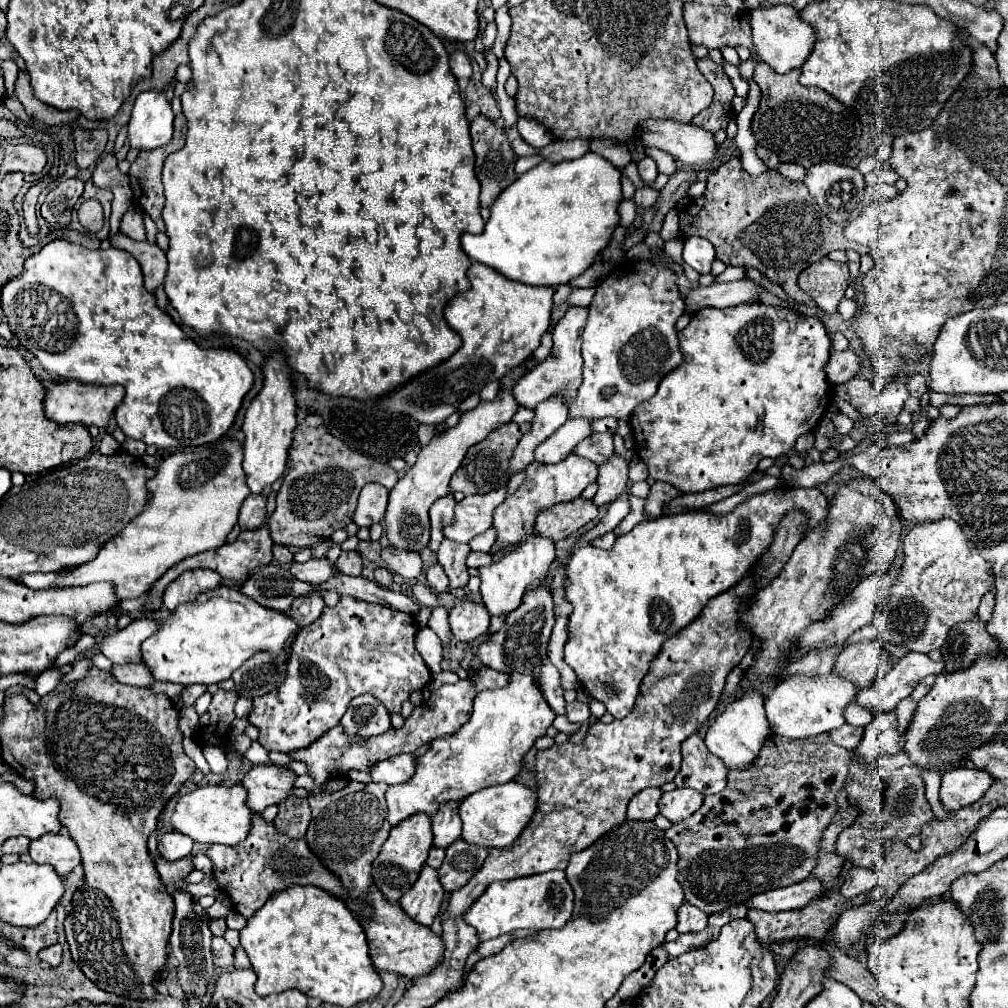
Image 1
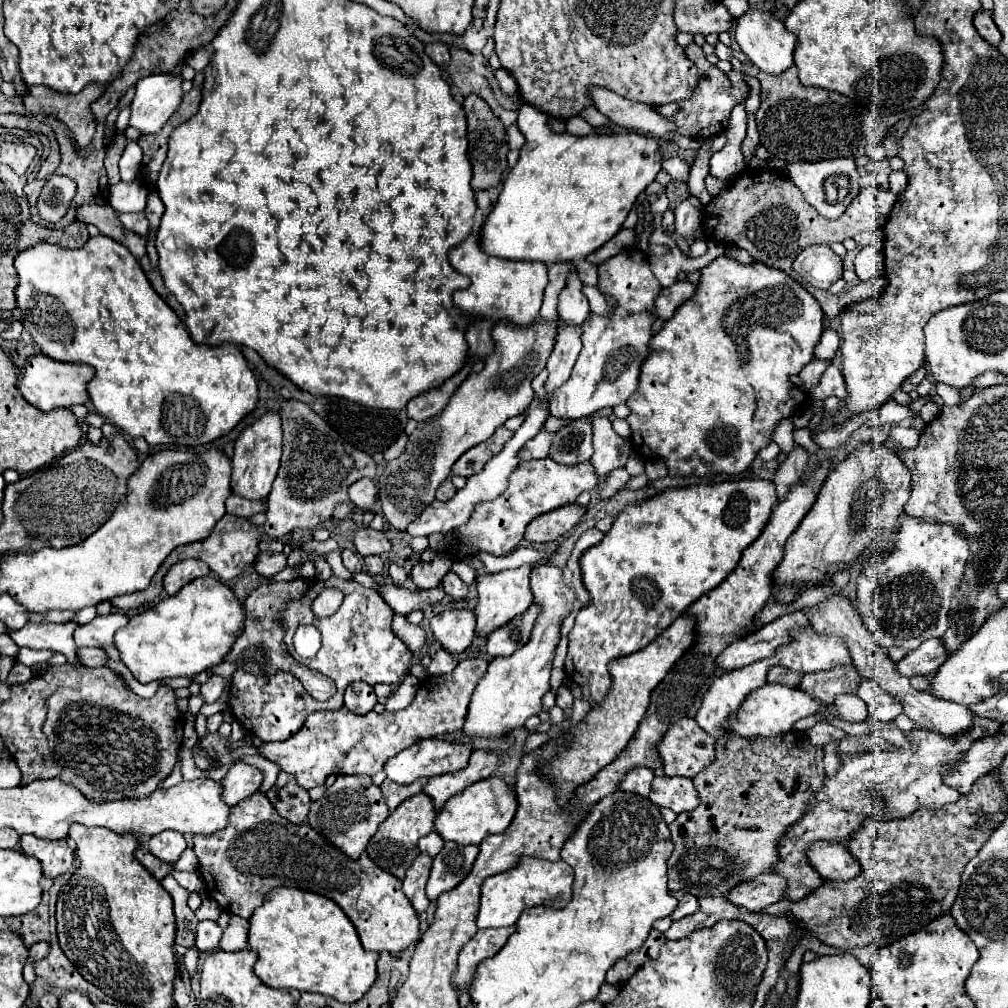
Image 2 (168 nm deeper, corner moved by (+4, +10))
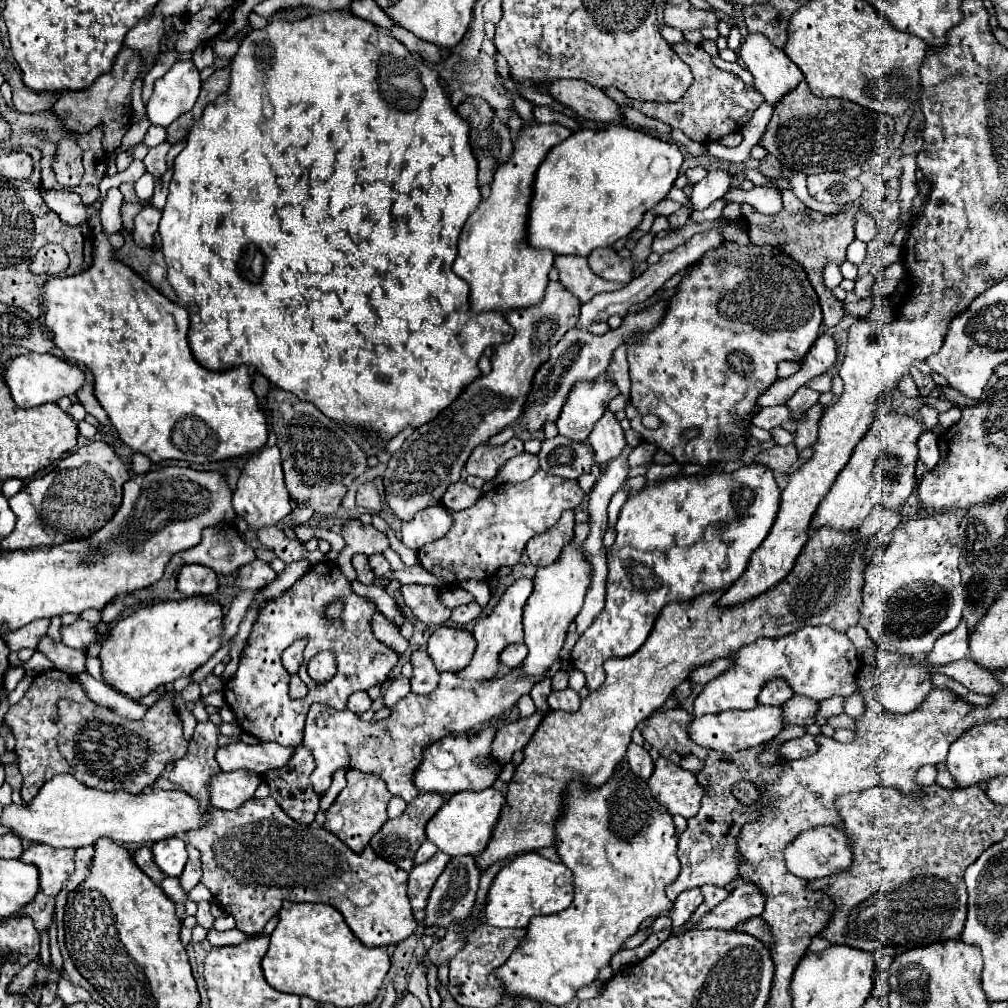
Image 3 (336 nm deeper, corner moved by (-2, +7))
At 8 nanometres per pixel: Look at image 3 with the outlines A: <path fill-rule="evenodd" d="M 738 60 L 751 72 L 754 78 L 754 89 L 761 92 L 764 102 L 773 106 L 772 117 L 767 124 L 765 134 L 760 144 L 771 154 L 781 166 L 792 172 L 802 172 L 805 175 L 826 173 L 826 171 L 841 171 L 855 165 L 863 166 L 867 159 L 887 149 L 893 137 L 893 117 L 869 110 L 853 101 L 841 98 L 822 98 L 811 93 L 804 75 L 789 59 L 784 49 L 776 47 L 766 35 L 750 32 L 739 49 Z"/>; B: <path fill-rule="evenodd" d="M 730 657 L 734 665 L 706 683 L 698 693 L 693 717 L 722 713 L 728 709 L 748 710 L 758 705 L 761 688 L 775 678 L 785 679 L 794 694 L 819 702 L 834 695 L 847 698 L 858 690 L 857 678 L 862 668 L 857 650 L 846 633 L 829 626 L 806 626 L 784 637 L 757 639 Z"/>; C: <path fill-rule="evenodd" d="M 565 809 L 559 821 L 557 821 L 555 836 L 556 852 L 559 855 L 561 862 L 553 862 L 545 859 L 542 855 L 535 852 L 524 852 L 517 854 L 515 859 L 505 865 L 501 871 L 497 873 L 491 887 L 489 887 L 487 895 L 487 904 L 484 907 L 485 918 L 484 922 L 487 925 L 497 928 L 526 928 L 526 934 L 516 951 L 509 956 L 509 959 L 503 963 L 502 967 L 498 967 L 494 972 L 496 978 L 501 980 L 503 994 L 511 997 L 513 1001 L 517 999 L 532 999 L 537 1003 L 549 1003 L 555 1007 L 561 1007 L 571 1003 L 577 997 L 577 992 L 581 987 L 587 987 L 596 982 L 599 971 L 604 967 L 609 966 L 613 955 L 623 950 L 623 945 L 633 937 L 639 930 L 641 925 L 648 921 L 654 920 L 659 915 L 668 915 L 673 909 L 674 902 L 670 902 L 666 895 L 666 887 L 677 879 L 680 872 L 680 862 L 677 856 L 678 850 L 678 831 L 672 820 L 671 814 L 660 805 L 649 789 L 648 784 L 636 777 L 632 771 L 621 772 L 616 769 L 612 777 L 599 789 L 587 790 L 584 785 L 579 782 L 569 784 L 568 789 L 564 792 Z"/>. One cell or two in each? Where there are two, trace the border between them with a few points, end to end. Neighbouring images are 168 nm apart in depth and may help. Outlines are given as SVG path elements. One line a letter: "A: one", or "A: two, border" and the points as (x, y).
A: two, border (803, 80), (789, 90), (773, 106)
B: one
C: two, border (560, 862), (571, 871), (573, 900), (558, 912), (533, 916), (526, 928)

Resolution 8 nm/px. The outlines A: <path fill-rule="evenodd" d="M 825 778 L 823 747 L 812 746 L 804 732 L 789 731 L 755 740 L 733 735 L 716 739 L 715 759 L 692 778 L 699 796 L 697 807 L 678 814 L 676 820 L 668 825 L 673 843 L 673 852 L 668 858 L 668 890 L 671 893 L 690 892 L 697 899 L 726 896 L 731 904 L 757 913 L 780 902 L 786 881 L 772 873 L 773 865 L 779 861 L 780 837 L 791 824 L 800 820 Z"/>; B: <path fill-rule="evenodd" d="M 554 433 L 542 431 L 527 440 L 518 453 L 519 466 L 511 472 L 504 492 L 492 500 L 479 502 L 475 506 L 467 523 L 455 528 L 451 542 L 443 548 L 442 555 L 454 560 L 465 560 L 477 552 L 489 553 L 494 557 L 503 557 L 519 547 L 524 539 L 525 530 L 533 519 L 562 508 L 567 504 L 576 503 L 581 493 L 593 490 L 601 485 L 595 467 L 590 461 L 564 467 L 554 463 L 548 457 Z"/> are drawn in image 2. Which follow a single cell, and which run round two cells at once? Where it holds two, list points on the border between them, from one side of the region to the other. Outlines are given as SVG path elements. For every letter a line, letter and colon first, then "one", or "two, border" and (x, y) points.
A: two, border (771, 872), (759, 873), (755, 877), (737, 883), (726, 895)
B: two, border (547, 457), (533, 459), (520, 462)

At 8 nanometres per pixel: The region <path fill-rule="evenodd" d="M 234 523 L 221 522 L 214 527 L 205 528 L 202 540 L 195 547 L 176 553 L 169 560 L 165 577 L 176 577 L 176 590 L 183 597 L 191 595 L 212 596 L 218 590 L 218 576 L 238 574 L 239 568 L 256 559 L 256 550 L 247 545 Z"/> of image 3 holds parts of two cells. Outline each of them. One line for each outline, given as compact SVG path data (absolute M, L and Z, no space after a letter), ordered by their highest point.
M221 522L214 527L205 528L200 543L195 547L176 553L169 560L166 567L167 571L164 572L164 575L165 577L176 577L184 565L199 564L211 566L213 571L218 575L226 575L227 577L229 575L236 576L240 567L244 567L246 563L251 563L251 561L256 559L256 550L253 550L253 547L247 545L243 540L234 523Z
M184 565L176 576L176 590L186 598L191 595L212 596L219 587L218 576L211 566Z

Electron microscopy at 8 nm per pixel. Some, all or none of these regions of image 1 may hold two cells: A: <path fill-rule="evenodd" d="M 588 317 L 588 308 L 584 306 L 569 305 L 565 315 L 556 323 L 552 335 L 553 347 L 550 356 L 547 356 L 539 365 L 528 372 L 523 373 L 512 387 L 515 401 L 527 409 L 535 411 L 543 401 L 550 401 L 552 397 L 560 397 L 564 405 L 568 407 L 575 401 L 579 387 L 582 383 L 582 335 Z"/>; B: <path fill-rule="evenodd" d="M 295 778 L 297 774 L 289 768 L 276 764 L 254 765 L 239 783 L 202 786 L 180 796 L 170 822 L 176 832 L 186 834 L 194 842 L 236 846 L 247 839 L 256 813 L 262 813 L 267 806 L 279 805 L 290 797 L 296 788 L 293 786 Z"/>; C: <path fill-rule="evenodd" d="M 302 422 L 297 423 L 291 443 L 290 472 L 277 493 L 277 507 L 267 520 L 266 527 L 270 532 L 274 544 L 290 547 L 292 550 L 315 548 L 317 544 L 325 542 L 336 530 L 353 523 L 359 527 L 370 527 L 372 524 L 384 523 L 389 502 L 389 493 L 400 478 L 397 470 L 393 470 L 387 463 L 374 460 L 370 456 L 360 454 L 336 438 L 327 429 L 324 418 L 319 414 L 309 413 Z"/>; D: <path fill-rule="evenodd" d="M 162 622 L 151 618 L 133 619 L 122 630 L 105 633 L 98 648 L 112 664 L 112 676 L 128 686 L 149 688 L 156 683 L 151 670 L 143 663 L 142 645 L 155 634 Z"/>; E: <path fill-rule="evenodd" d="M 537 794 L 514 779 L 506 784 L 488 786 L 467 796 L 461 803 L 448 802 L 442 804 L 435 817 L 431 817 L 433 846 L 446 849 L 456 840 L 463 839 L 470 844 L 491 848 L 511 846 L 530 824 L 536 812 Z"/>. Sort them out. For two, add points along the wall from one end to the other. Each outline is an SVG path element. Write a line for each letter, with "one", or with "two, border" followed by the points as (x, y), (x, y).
A: one
B: two, border (239, 783), (245, 788), (247, 804), (255, 813)
C: two, border (389, 490), (376, 481), (368, 482), (358, 494), (352, 522)
D: two, border (142, 663), (127, 664), (113, 665)
E: two, border (459, 804), (457, 812), (461, 823), (461, 838)

